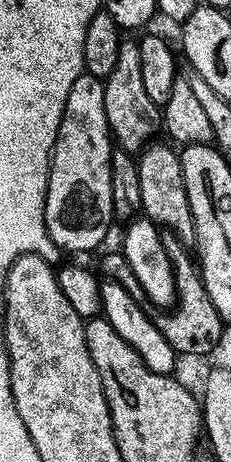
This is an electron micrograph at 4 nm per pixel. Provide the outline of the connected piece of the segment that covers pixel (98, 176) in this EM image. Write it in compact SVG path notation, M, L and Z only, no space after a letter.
M87 74L74 78L74 86L70 86L66 110L58 126L56 144L52 148L44 203L46 230L56 247L65 253L88 252L108 236L108 227L114 223L110 198L110 158L113 151L114 141L106 122L103 80Z

